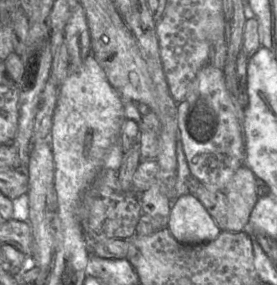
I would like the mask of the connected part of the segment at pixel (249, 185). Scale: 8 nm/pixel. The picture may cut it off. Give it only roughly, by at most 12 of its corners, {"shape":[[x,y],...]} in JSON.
{"shape":[[243,164],[225,188],[229,232],[246,231],[259,198]]}

